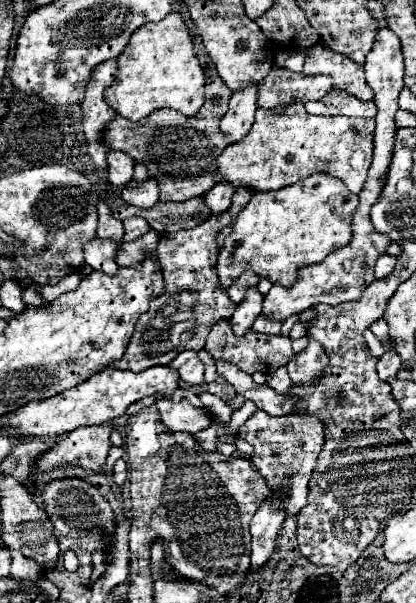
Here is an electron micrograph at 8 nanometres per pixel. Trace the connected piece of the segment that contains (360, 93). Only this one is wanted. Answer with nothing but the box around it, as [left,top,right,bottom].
[303,45,373,99]

